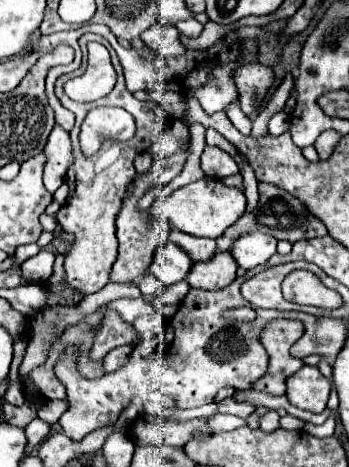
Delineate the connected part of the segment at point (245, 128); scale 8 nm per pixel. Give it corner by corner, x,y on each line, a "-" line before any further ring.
237,102
231,104
225,112
227,112
229,120
235,124
235,128
237,128
243,136
249,136
249,134
251,134
251,120
241,112
241,108
239,108

